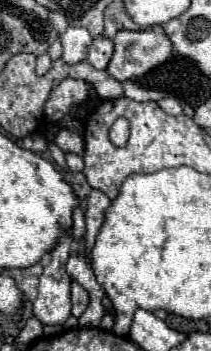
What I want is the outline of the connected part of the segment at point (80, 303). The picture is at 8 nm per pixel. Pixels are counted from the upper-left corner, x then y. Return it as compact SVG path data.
M73 282L71 284L71 296L73 296L73 316L79 318L89 306L89 292L81 284Z

